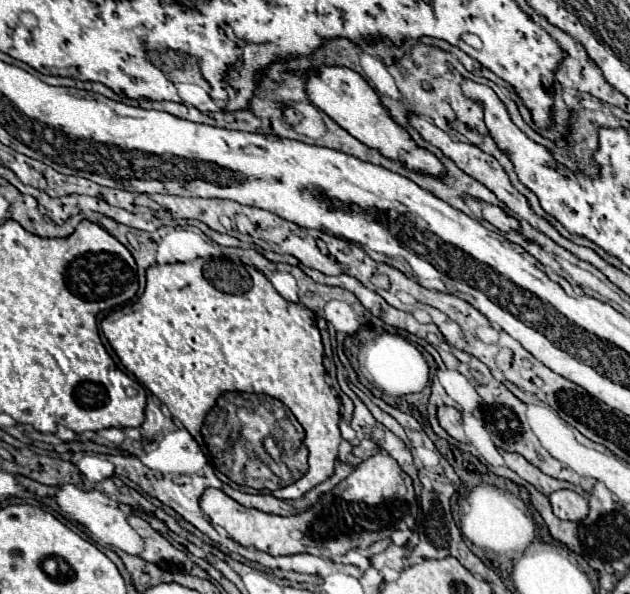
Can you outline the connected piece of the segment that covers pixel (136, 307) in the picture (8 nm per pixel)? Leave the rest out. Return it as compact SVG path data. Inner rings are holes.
M196 258L192 262L152 266L146 272L144 294L130 308L132 310L122 314L118 320L110 320L110 316L106 316L102 320L102 330L126 370L132 372L154 396L158 396L162 404L168 406L172 416L182 422L182 426L194 436L196 442L202 442L200 428L206 412L214 406L218 394L230 390L268 394L278 398L292 410L298 422L302 422L302 428L306 430L304 446L309 452L309 469L300 480L284 488L274 491L264 489L260 492L248 486L238 486L224 474L218 474L222 482L246 494L272 494L280 500L294 500L334 474L338 446L342 440L338 428L340 400L332 394L324 380L324 348L314 314L310 310L286 302L262 272L254 268L248 270L246 266L234 264L228 258Z

